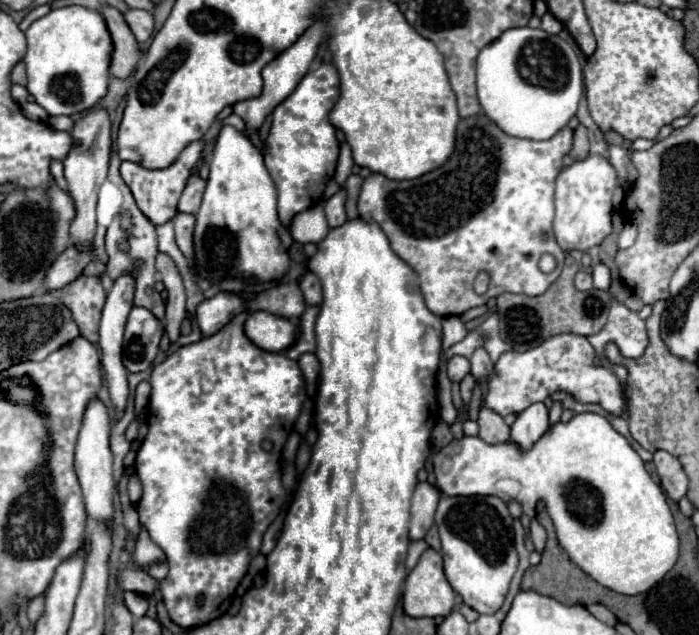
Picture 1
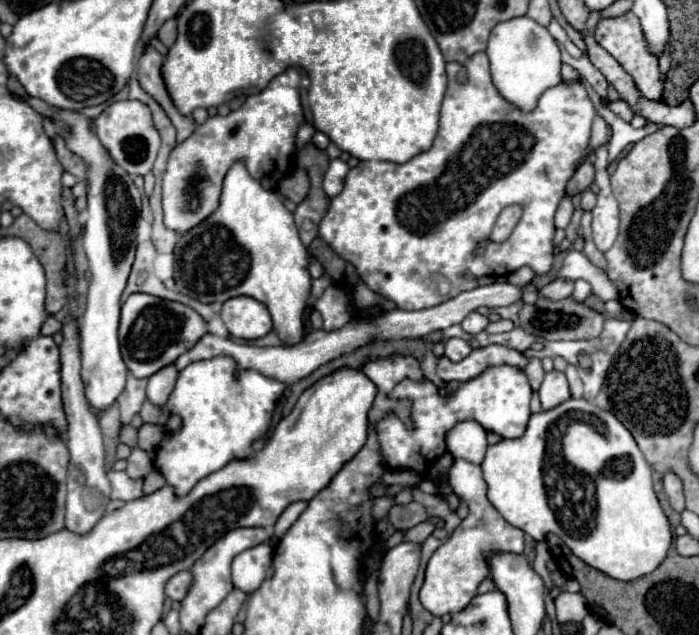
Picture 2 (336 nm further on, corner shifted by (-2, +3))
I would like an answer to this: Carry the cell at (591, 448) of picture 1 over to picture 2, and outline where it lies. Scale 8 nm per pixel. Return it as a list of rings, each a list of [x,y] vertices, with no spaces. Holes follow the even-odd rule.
[[[568,399],[564,401],[562,405],[550,409],[550,411],[540,411],[540,413],[534,413],[526,425],[526,431],[522,437],[518,439],[502,439],[494,445],[488,445],[488,451],[486,451],[486,457],[482,461],[482,473],[484,473],[484,481],[488,485],[488,499],[490,503],[498,509],[498,513],[514,527],[522,529],[524,533],[528,533],[534,541],[544,541],[544,537],[548,533],[554,533],[558,535],[568,547],[570,551],[582,559],[584,563],[588,563],[590,567],[606,573],[608,577],[612,579],[618,579],[618,581],[634,581],[634,579],[640,579],[642,575],[648,575],[652,573],[660,563],[662,559],[666,559],[668,551],[670,551],[670,545],[672,545],[672,527],[670,527],[670,521],[666,517],[666,513],[662,511],[662,505],[654,493],[654,487],[652,487],[652,467],[646,463],[642,451],[638,449],[632,433],[608,411],[602,411],[600,407],[596,407],[594,403],[586,401],[586,399]]]

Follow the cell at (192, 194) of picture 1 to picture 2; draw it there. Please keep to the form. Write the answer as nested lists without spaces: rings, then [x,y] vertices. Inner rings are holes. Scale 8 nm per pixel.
[[[288,67],[274,77],[270,85],[250,95],[244,105],[226,117],[208,117],[204,125],[198,125],[194,133],[176,145],[168,157],[168,167],[162,183],[162,207],[164,223],[176,233],[186,233],[200,221],[204,221],[216,207],[222,191],[222,179],[236,161],[244,161],[250,175],[258,179],[266,189],[276,189],[278,181],[288,173],[294,135],[304,121],[300,103],[300,73]]]

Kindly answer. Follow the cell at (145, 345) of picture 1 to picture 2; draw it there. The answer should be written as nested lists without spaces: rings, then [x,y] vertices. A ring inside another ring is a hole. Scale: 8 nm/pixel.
[[[146,293],[130,295],[122,305],[120,315],[120,349],[122,359],[134,377],[150,377],[168,363],[174,363],[204,335],[204,319],[190,307],[158,299]]]

